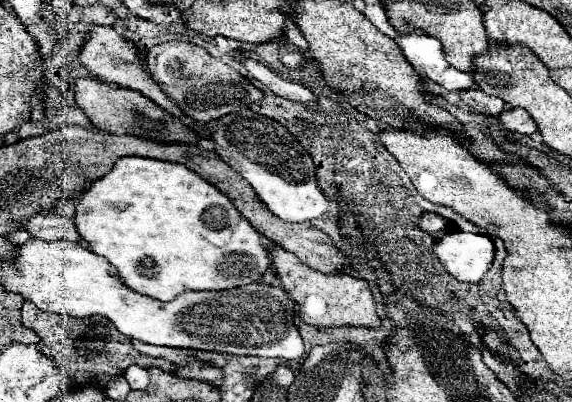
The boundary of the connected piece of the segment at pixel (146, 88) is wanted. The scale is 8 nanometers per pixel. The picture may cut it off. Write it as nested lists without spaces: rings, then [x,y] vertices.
[[[91,25],[91,31],[85,37],[83,49],[79,53],[79,61],[85,69],[89,69],[89,73],[93,73],[99,79],[105,79],[107,83],[117,83],[121,87],[129,87],[129,89],[137,89],[141,91],[145,97],[149,97],[151,101],[155,101],[157,105],[161,105],[169,115],[185,121],[187,115],[183,115],[183,111],[179,111],[177,103],[169,99],[169,95],[165,95],[161,91],[161,87],[151,79],[151,73],[147,71],[147,61],[145,55],[139,51],[139,47],[133,41],[127,41],[123,35],[119,35],[115,31],[115,27],[111,25]]]

